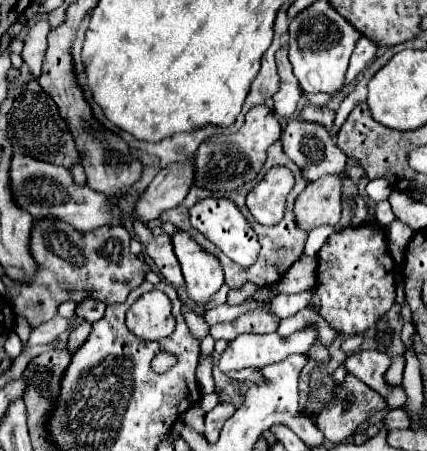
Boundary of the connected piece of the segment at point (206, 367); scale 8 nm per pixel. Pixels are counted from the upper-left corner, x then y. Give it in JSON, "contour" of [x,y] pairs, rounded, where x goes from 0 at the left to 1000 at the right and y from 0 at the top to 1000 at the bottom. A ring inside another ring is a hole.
{"contour":[[[468,787],[466,807],[459,820],[459,840],[471,858],[473,871],[492,874],[504,867],[501,843],[496,836],[496,789]]]}

